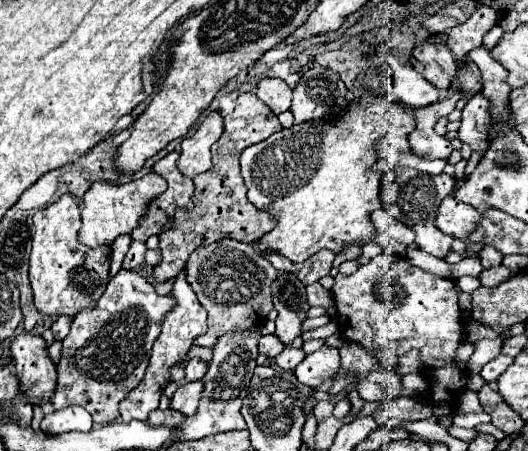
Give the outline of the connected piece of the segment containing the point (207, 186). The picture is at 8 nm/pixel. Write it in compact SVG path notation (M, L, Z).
M253 91L241 93L237 97L235 111L225 117L223 135L211 147L213 167L193 177L195 183L195 193L191 197L193 209L177 209L177 215L173 215L173 227L169 227L169 231L159 235L159 247L163 257L153 269L157 281L173 279L185 267L189 255L201 245L211 245L223 237L255 243L277 225L277 221L273 219L273 215L269 215L269 211L259 211L257 207L253 207L253 203L249 203L247 187L239 173L239 155L243 153L245 147L263 141L265 137L269 137L279 129L281 129L279 119L273 115L273 111L269 111L265 103L257 99Z

